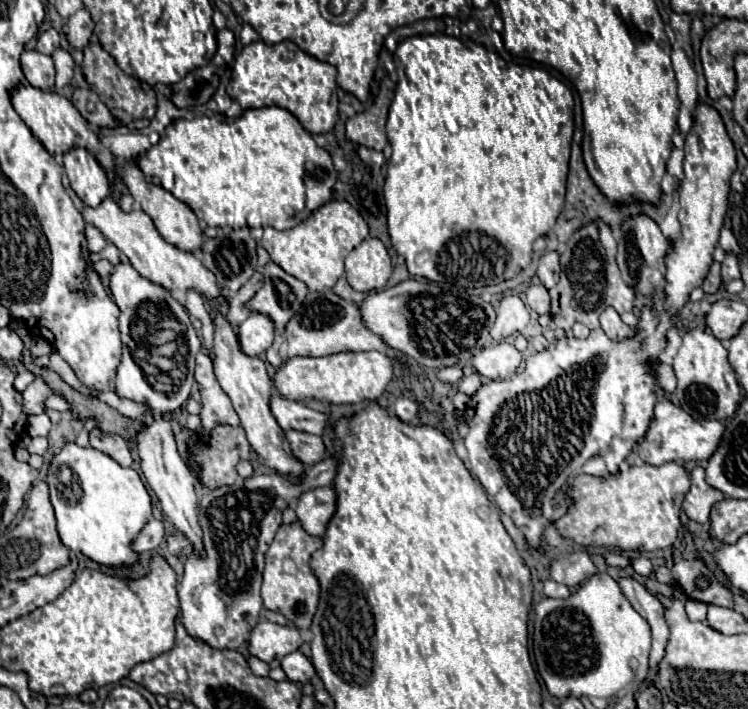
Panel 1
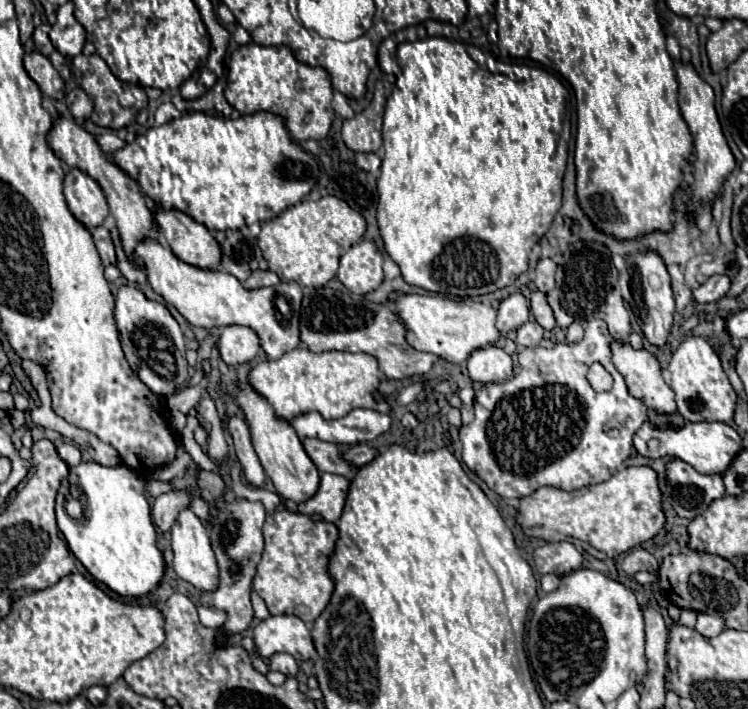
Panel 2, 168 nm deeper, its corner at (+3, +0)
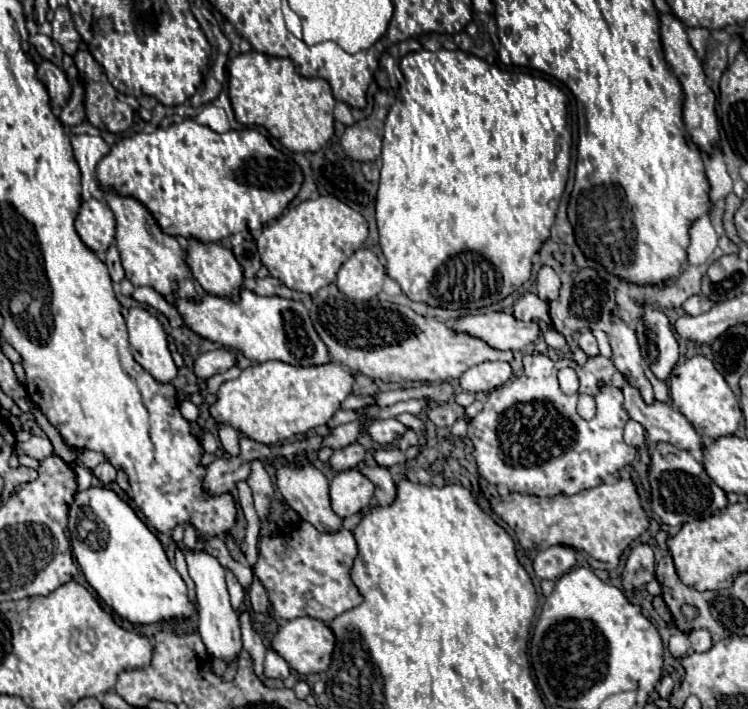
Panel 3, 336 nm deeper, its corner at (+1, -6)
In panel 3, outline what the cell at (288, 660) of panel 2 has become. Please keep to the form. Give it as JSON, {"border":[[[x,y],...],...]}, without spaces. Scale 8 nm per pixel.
{"border":[[[268,650],[266,652],[266,658],[264,658],[264,674],[268,678],[280,678],[280,680],[284,680],[290,674],[290,666],[274,650]]]}

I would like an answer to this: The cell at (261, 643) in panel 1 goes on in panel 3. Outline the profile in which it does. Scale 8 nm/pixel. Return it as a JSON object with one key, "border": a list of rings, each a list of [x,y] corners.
{"border":[[[302,616],[286,622],[276,632],[276,636],[272,638],[272,650],[276,650],[298,674],[318,674],[328,670],[328,664],[332,662],[334,642],[336,642],[334,632],[326,622],[310,616]]]}

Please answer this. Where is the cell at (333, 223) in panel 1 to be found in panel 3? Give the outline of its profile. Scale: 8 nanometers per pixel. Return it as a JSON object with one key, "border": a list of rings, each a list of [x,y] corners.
{"border":[[[318,196],[316,200],[306,200],[306,202],[300,202],[292,208],[288,208],[278,220],[268,224],[262,230],[260,238],[256,240],[256,246],[260,252],[262,264],[270,270],[270,274],[274,278],[282,280],[292,290],[298,290],[304,294],[314,294],[322,286],[328,286],[334,282],[336,272],[340,270],[342,262],[364,244],[366,236],[368,236],[368,224],[360,212],[352,210],[350,206],[346,206],[344,202],[340,202],[334,196]]]}

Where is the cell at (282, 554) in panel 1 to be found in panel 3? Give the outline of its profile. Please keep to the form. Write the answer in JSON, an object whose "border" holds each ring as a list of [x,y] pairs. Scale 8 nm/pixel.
{"border":[[[302,522],[292,530],[260,540],[260,558],[254,572],[266,588],[278,618],[294,620],[298,616],[312,616],[330,624],[336,616],[362,602],[362,594],[350,578],[350,568],[357,554],[357,543],[350,530],[328,534]]]}

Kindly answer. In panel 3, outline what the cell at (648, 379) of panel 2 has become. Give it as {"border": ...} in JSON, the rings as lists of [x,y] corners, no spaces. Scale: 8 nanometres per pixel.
{"border":[[[624,386],[622,394],[624,408],[632,420],[640,422],[646,428],[649,443],[655,444],[662,440],[686,452],[704,448],[704,438],[692,428],[692,424],[680,414],[678,408],[664,402],[654,402],[648,406],[644,404],[640,392],[632,386]]]}

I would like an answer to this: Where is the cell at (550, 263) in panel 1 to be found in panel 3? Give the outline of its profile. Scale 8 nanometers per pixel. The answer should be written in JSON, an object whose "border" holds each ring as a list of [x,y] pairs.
{"border":[[[542,266],[542,270],[538,272],[536,290],[538,290],[538,298],[544,300],[544,302],[556,300],[558,298],[558,290],[560,290],[560,278],[558,278],[558,274],[552,268]]]}

